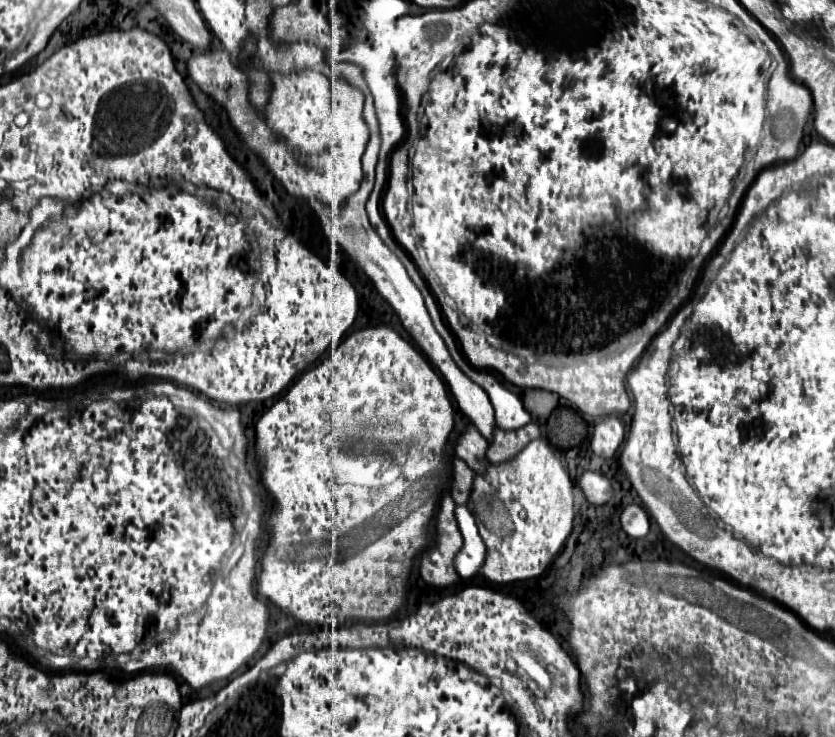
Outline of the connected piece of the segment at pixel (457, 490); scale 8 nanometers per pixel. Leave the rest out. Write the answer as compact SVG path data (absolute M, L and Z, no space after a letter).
M459 458L453 460L453 474L451 474L451 496L457 504L465 504L471 492L471 480L473 480L473 470Z

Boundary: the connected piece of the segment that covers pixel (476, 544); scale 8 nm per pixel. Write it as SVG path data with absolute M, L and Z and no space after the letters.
M455 506L455 520L463 536L463 546L455 556L455 570L461 578L473 578L485 560L485 544L467 506Z

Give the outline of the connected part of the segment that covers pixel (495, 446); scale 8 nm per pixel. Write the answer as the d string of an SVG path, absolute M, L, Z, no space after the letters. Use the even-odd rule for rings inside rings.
M529 422L527 426L523 426L519 430L501 430L499 426L495 426L493 438L487 448L487 458L493 464L505 462L513 454L517 454L523 446L527 446L527 442L531 442L533 438L539 438L539 434L541 432L539 432L537 422Z

